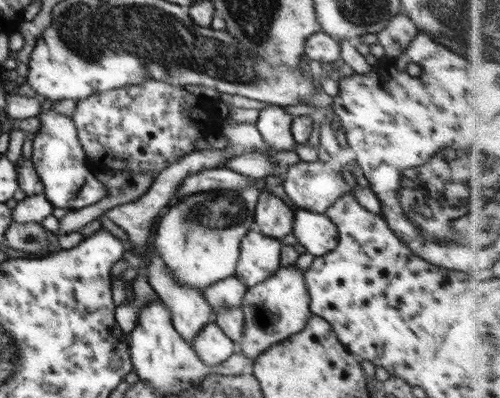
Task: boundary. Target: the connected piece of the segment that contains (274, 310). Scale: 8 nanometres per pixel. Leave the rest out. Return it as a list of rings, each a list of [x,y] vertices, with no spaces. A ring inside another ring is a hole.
[[[296,264],[289,267],[281,266],[268,279],[246,290],[240,307],[245,317],[245,331],[242,342],[235,345],[235,351],[244,354],[255,363],[258,355],[264,350],[302,331],[308,318],[313,314],[309,309],[309,303],[310,296],[303,271]]]

